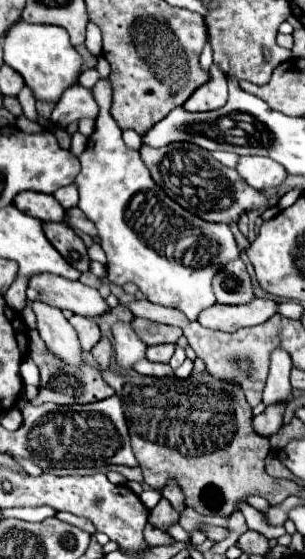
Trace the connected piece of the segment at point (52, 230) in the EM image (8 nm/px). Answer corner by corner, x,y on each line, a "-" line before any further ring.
43,223
43,231
51,245
65,257
67,263
71,263
81,273
89,271
89,255
83,239
65,223

